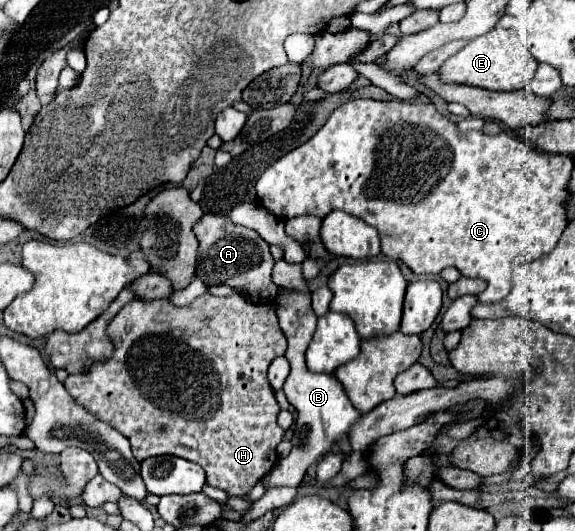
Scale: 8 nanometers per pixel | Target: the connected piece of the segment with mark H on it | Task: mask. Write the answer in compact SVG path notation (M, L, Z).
M209 293L197 297L191 305L187 307L175 307L169 303L169 299L159 299L159 301L131 301L129 305L125 305L107 325L107 337L111 339L111 343L115 345L115 353L111 355L111 359L107 361L99 361L97 365L93 365L87 373L83 375L69 375L65 379L65 389L71 393L71 397L83 405L85 409L93 411L95 417L99 417L101 421L111 423L117 431L121 431L133 449L133 457L137 461L143 461L147 457L155 457L155 455L175 455L175 457L183 457L187 461L193 461L197 465L201 465L207 473L207 485L217 487L227 491L231 497L245 497L257 481L261 481L271 469L273 465L279 461L277 455L277 445L281 443L285 431L277 425L277 415L279 415L279 405L275 401L275 395L267 383L267 369L271 365L271 361L275 357L285 355L287 349L287 341L285 335L279 327L279 321L275 317L275 309L271 303L257 303L251 301L249 297L241 295L241 293L233 293L227 297L213 297Z

